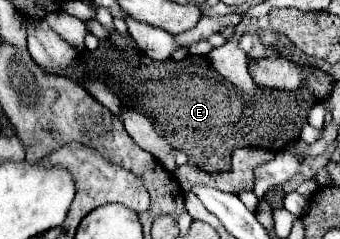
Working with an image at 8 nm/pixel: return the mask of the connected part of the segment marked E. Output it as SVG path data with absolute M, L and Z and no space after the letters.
M99 40L97 50L93 50L93 52L83 50L77 58L77 64L79 64L79 68L77 68L75 76L81 78L81 74L83 74L83 80L91 80L91 82L99 80L101 84L105 84L121 100L123 108L145 114L151 120L151 124L159 136L163 136L173 148L185 152L191 166L197 166L209 174L229 172L231 156L233 156L235 148L255 146L255 148L265 148L271 152L281 152L283 148L291 146L295 140L299 140L299 132L307 124L307 114L317 104L317 98L305 88L299 88L295 92L279 92L279 90L259 86L257 96L247 98L241 94L239 88L231 86L215 68L211 68L209 58L205 58L205 56L189 54L181 62L175 62L175 60L155 62L147 56L141 56L139 68L131 68L131 66L127 66L125 56L121 52L117 52L117 48L113 48L109 44L109 40Z

